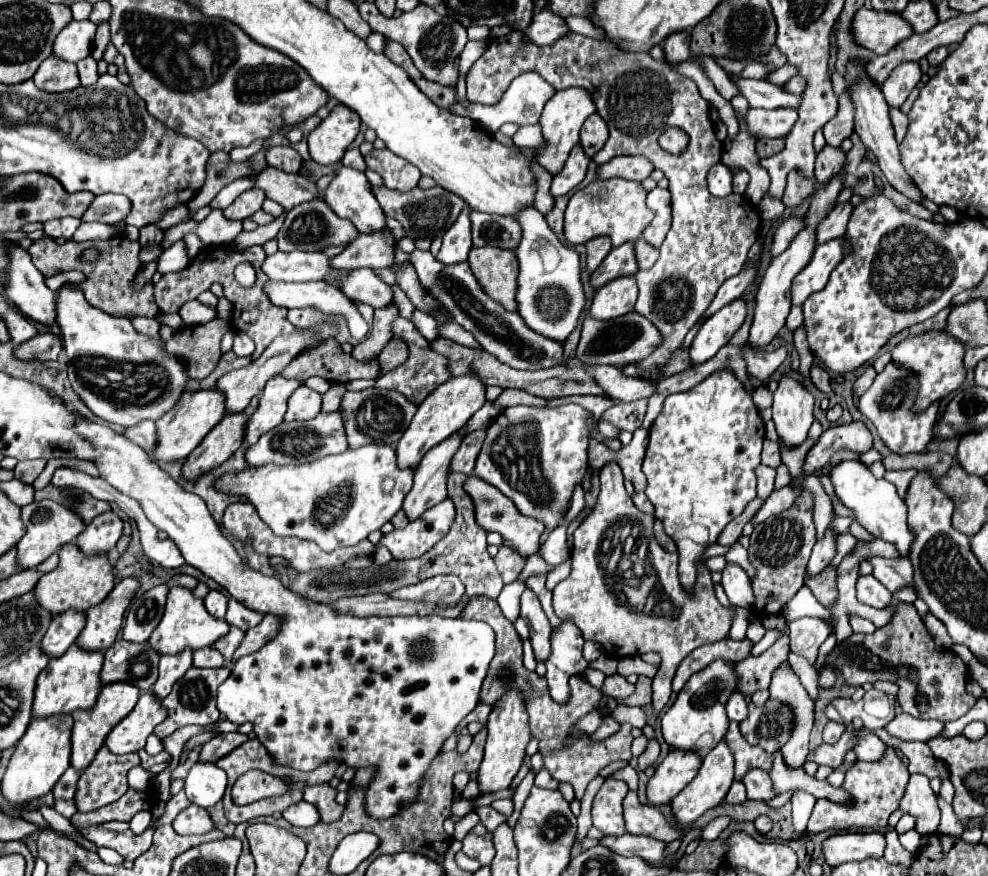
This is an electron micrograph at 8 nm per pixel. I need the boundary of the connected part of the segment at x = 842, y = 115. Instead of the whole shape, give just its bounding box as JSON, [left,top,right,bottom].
[823,93,855,147]

